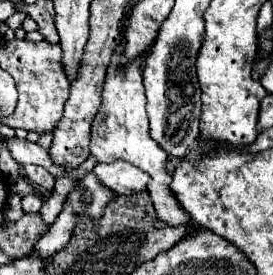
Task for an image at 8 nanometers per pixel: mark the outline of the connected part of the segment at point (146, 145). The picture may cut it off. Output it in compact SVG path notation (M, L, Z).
M118 46L112 64L108 68L104 92L102 92L102 104L92 124L92 144L90 152L98 158L98 162L114 162L114 160L126 160L134 166L138 166L142 172L150 176L150 182L146 186L150 200L156 208L158 220L166 222L166 226L188 226L190 230L198 228L192 224L180 202L170 194L170 174L166 170L168 154L150 138L148 134L148 118L146 118L146 96L142 86L142 64L144 56L136 58L132 64L128 64L124 70L118 70L118 60L122 58L122 46Z

